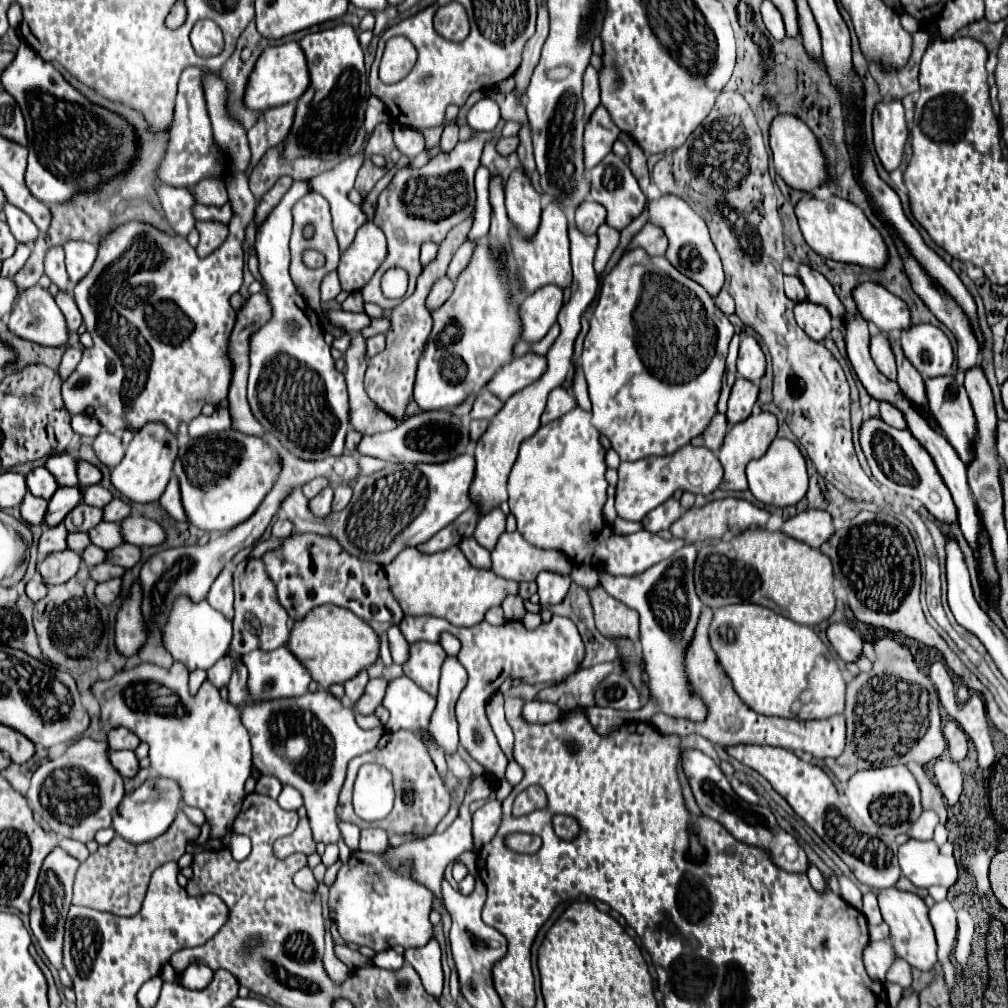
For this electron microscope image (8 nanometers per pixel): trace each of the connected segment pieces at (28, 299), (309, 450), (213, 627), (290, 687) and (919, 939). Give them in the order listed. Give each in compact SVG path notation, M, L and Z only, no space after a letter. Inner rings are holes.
M32 286L18 296L8 320L8 330L42 346L64 346L68 340L66 320L54 296L40 286Z
M296 180L282 202L258 228L258 270L264 280L264 294L272 308L272 318L250 336L248 402L256 420L272 432L286 450L302 460L322 460L326 454L340 456L344 452L344 438L348 432L348 394L344 388L344 374L334 368L330 346L324 342L320 318L308 308L308 304L304 304L304 298L296 292L288 274L288 240L292 230L290 210L308 190L308 182ZM292 320L300 324L296 334L288 330Z
M178 596L172 604L170 616L160 630L162 634L162 644L164 648L172 654L176 662L182 662L190 672L192 670L208 670L214 666L222 656L226 656L228 644L232 640L232 624L230 620L224 620L220 612L210 608L206 600L202 602L192 602L188 596Z
M286 646L264 652L252 650L244 654L244 664L248 666L248 702L268 702L276 698L294 698L308 692L308 684L312 678L304 670L304 666L286 650Z
M888 888L888 890L878 892L878 902L880 902L884 922L890 926L890 938L884 942L868 944L864 948L864 966L866 966L868 976L874 982L884 984L884 976L890 964L894 962L894 956L904 958L912 968L930 972L936 964L936 938L934 938L932 924L928 920L928 908L924 900L912 892L900 892L898 888Z

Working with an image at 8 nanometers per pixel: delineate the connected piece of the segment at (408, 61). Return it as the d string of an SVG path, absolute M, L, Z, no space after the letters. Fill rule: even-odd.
M406 36L391 38L384 48L380 62L380 80L400 80L414 68L416 48Z

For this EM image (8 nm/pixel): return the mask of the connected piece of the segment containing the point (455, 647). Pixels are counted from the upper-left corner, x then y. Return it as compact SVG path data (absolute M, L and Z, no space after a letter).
M444 632L444 634L440 636L440 646L446 650L448 656L458 654L458 650L460 650L460 642L458 642L452 634L448 634L448 632Z

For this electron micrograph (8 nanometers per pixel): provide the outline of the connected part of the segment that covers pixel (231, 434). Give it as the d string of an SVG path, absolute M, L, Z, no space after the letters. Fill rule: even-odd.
M224 430L206 438L192 438L186 446L180 446L174 460L174 476L180 484L186 518L208 532L228 532L252 516L270 492L278 474L280 464L276 450L272 450L262 438L244 436L236 430Z

